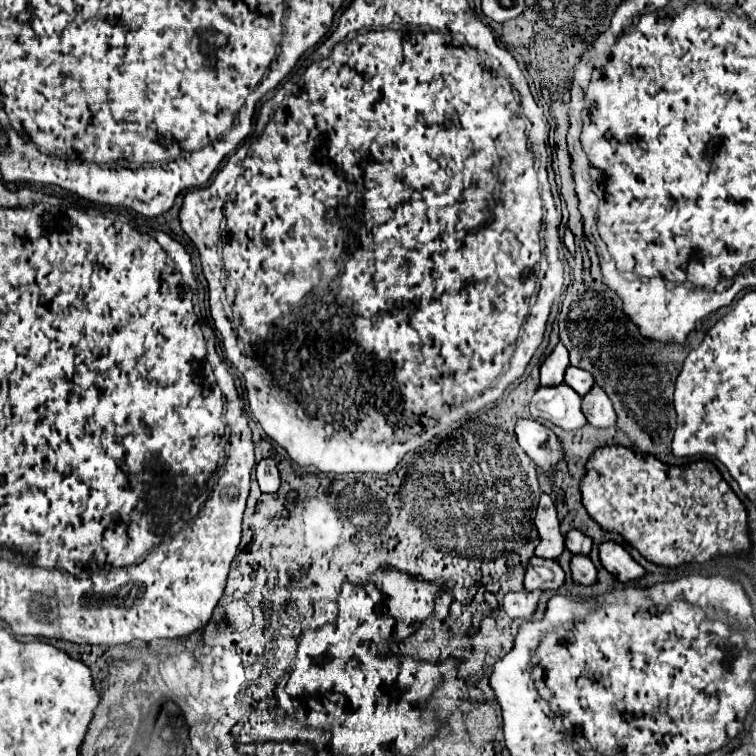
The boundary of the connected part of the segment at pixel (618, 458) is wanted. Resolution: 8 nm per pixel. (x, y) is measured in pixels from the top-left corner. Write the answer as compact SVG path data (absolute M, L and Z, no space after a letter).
M606 445L596 449L588 463L586 475L580 481L582 503L588 515L604 529L622 535L632 547L636 547L648 561L664 567L676 567L690 561L708 561L716 555L732 555L750 549L748 519L742 501L722 479L716 465L708 459L698 459L688 465L664 465L654 455L624 447Z

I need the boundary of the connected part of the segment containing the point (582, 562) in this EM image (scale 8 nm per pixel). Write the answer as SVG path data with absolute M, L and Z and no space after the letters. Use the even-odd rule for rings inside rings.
M580 553L572 555L570 571L572 571L572 579L580 585L592 585L596 581L596 575L598 575L598 571L596 571L594 563L590 561L590 557L580 555Z

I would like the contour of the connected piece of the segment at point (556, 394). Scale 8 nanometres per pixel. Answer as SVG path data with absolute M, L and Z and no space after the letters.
M566 383L544 387L540 385L530 401L530 413L534 419L546 419L562 429L578 429L588 421L580 413L582 397Z

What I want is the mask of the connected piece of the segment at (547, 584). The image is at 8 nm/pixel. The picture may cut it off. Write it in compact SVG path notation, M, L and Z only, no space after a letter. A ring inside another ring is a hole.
M530 557L524 573L524 587L526 589L558 589L564 585L564 571L562 567L552 559L542 557Z

